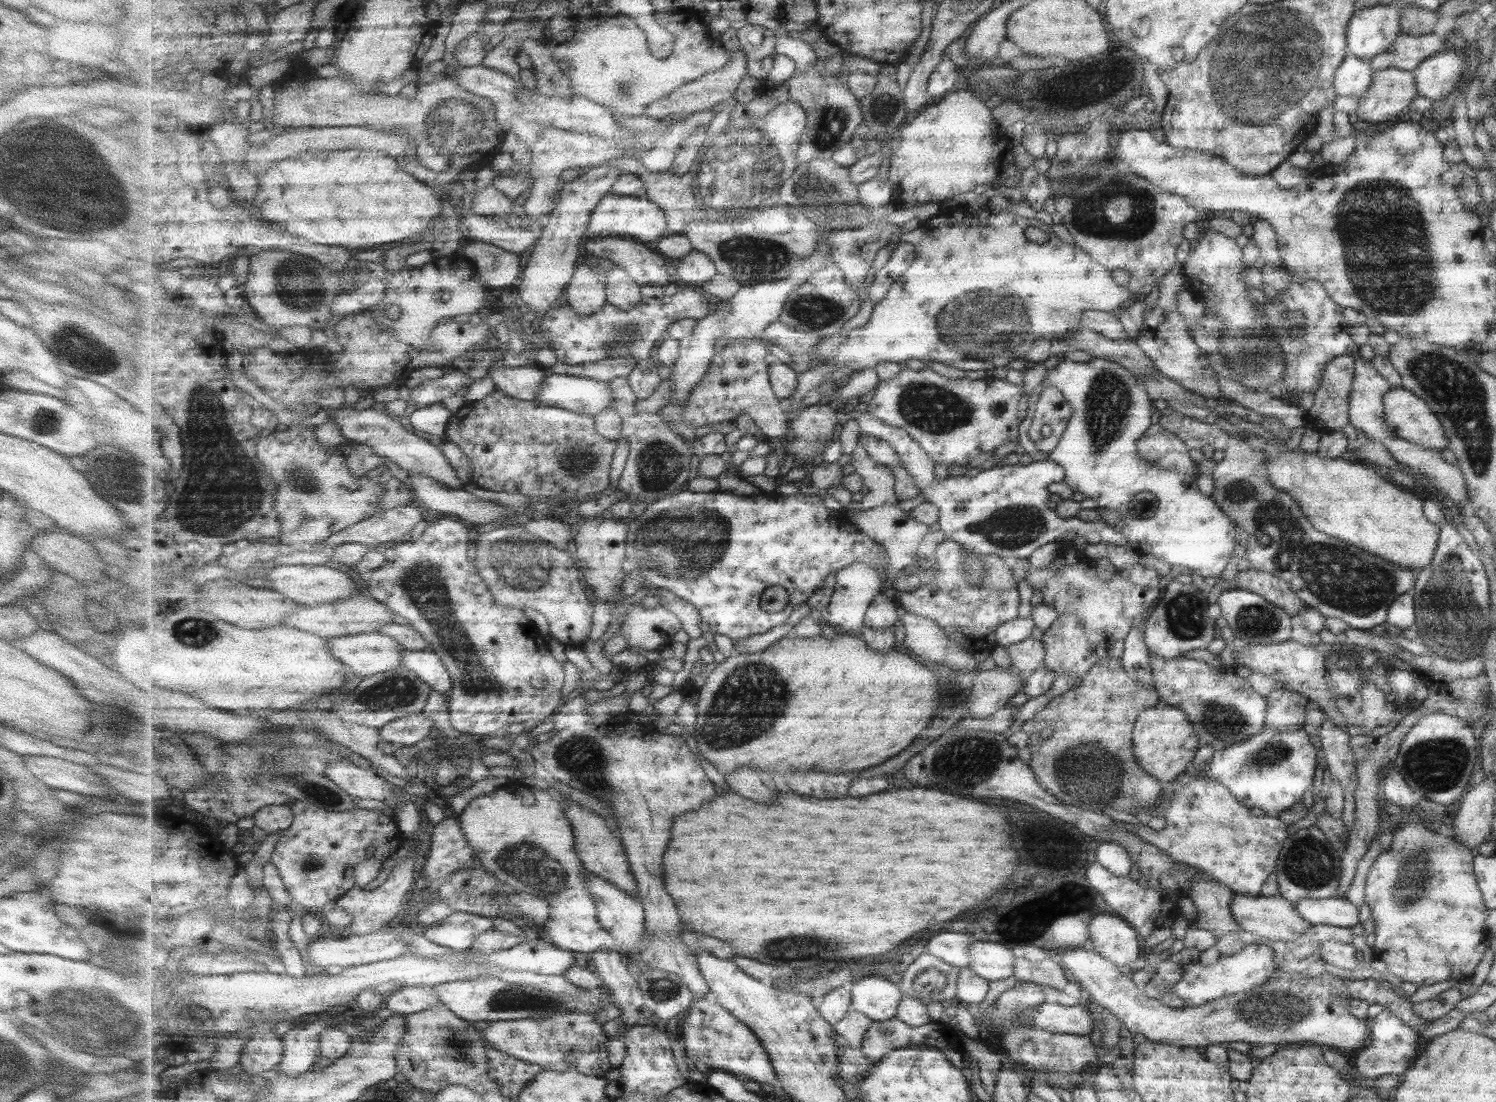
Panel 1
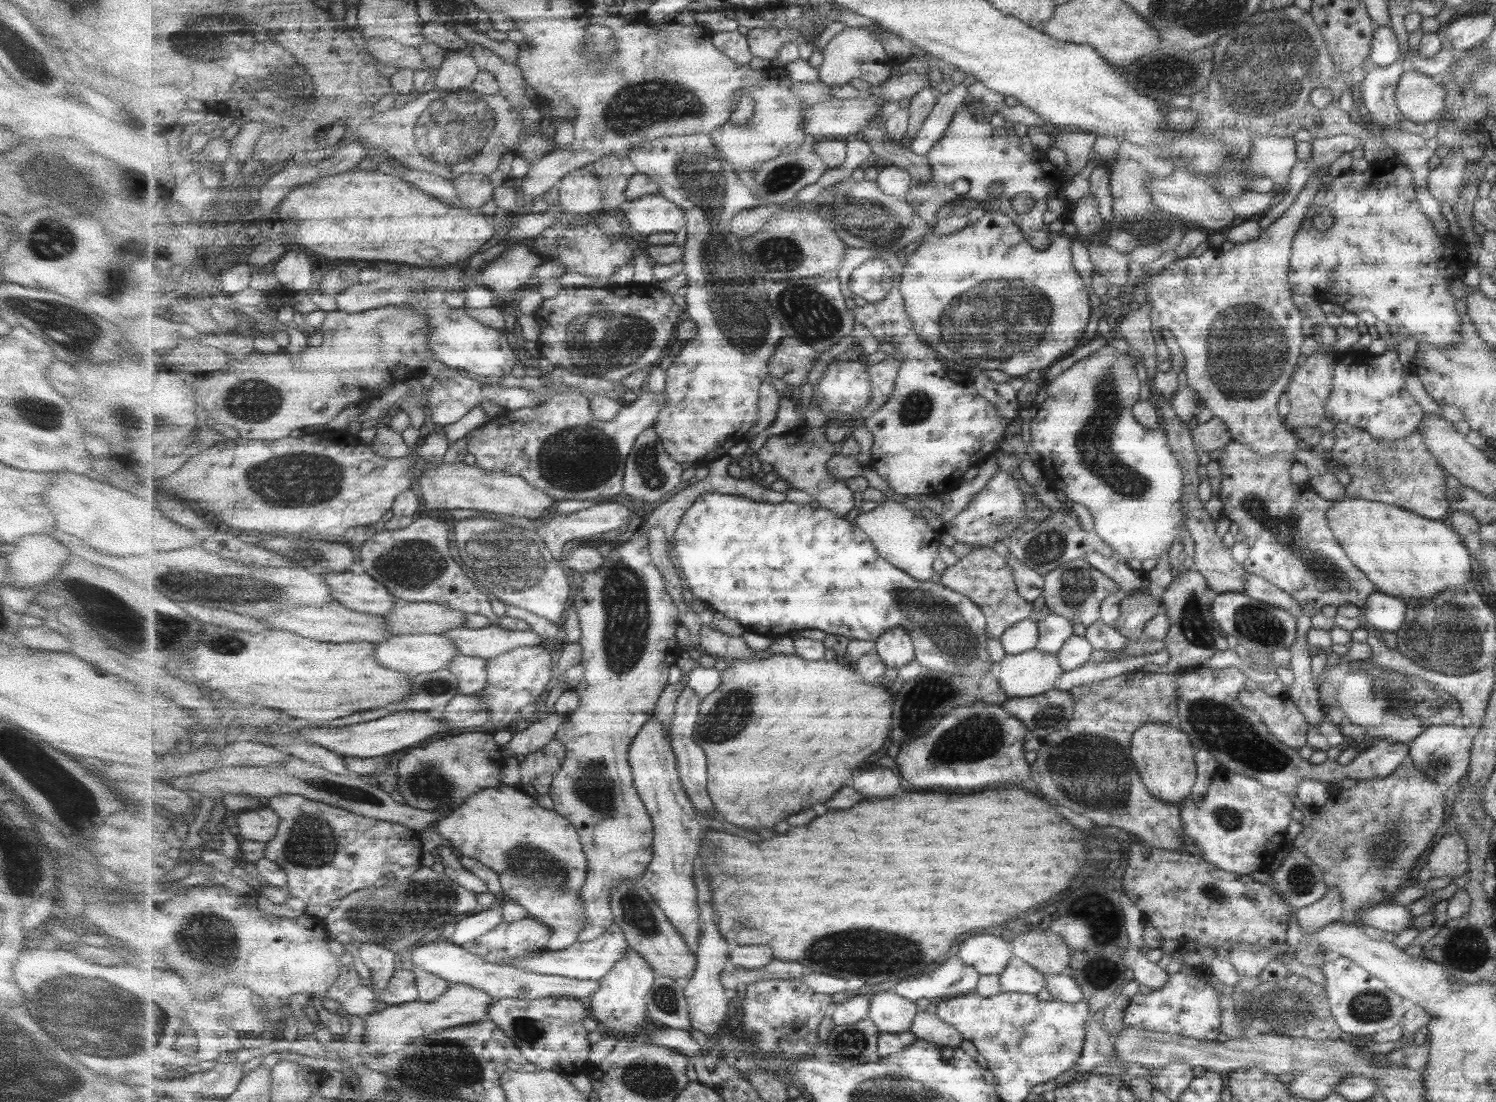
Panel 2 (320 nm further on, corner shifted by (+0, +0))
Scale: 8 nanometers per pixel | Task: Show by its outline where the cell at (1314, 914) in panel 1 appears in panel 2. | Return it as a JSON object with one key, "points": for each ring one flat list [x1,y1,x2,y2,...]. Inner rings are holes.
{"points":[[1383,902,1375,905,1359,914,1356,924,1361,928,1373,928,1383,933,1392,932,1397,934,1407,929,1414,917,1407,912,1405,906,1398,906,1392,902]]}

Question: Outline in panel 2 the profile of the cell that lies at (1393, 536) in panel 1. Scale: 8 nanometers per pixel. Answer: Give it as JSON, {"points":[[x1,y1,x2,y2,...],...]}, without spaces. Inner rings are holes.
{"points":[[1344,495,1325,513,1333,538,1342,546,1351,564,1372,583,1375,590,1401,600,1431,598,1437,592,1471,582,1471,566,1462,538,1445,522,1432,521,1392,504]]}

